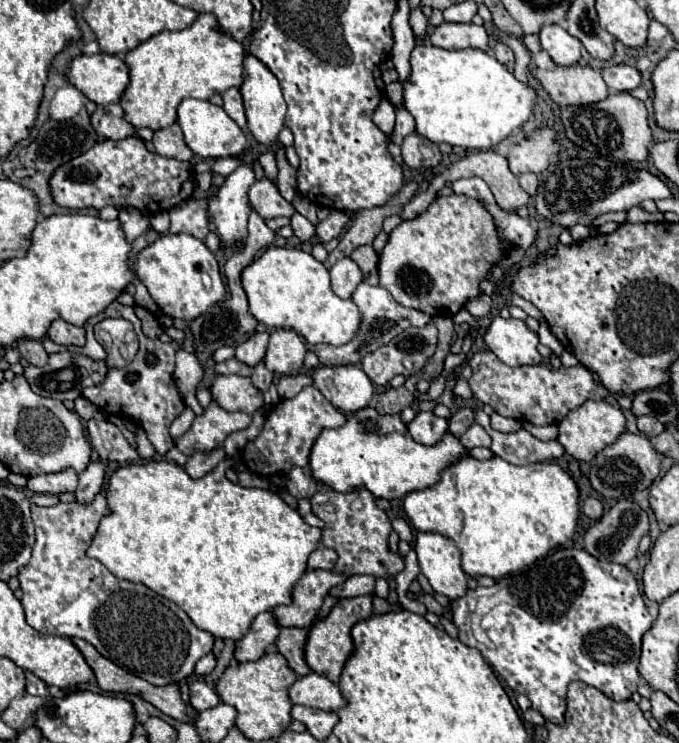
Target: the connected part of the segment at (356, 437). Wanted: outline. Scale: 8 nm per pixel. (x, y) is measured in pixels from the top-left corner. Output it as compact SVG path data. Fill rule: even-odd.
M361 409L347 417L347 423L339 429L323 429L317 437L309 465L311 475L339 493L367 489L373 497L399 499L411 491L433 487L439 481L441 471L461 455L467 455L469 449L451 433L445 433L435 445L421 445L399 431L379 433L369 425L367 409Z

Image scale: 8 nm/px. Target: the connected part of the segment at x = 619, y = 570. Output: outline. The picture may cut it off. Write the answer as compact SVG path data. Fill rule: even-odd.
M573 547L557 549L539 559L539 563L531 565L527 571L499 579L493 587L477 587L467 591L463 597L451 601L451 611L453 621L459 627L459 641L467 647L477 647L485 661L505 679L505 683L515 693L527 695L531 707L539 711L545 721L555 725L563 725L563 713L567 711L567 687L571 681L585 681L613 701L627 701L637 691L641 635L653 625L653 617L643 603L637 581L627 567L613 563L601 565L585 549ZM481 599L487 599L489 605L477 623L485 631L491 645L473 635L471 617Z

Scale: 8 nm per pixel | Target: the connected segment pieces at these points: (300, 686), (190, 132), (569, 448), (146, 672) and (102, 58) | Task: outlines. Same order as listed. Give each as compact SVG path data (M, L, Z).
M307 673L305 677L299 677L289 687L289 699L291 703L323 709L323 711L337 711L345 705L345 699L341 697L335 683L331 683L325 675L319 673Z
M183 99L177 109L177 123L183 131L187 147L201 159L219 159L219 157L237 157L243 153L247 139L239 125L217 105L201 99Z
M585 401L579 409L571 411L557 427L559 427L557 441L565 447L565 451L579 461L591 461L599 451L615 443L617 437L625 431L625 417L619 409L605 401Z
M99 493L91 505L81 503L59 503L55 507L31 505L31 513L37 531L37 541L33 545L31 561L27 563L27 567L21 569L17 577L23 589L21 603L25 609L27 623L45 635L85 639L103 657L153 685L179 683L193 675L197 659L211 653L213 635L209 631L195 627L189 615L169 599L157 595L155 591L141 583L131 583L115 577L105 565L85 555L101 517L109 513L105 495Z
M79 55L71 61L67 79L93 103L109 105L121 99L129 83L129 69L115 55Z

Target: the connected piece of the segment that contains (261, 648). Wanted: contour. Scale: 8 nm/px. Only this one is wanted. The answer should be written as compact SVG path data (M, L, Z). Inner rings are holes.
M271 613L257 615L253 619L249 631L237 641L235 659L239 663L259 659L265 653L265 649L275 643L277 633L279 633L279 627L275 625L275 619L271 617Z

